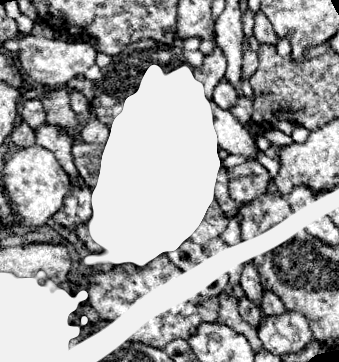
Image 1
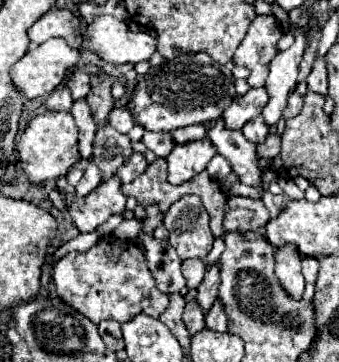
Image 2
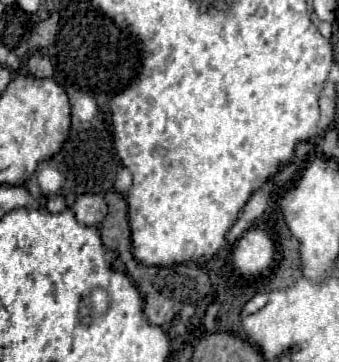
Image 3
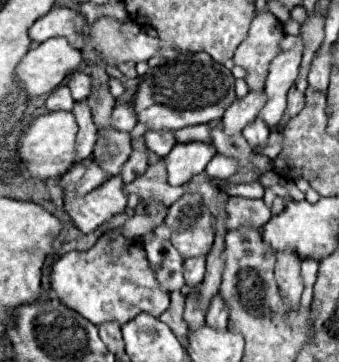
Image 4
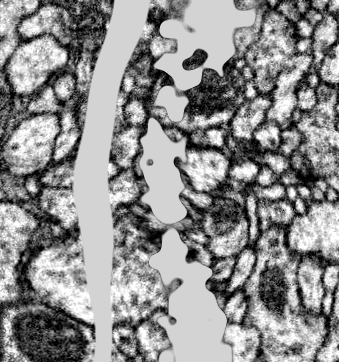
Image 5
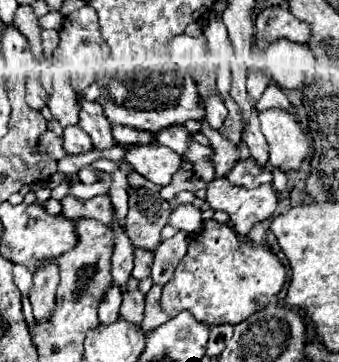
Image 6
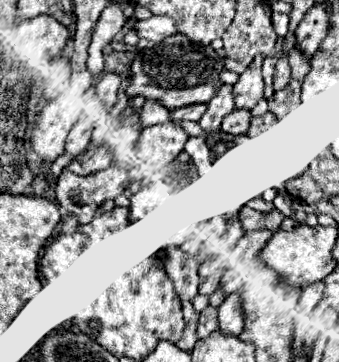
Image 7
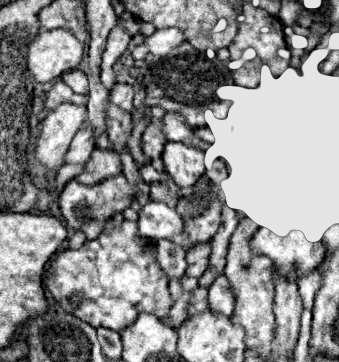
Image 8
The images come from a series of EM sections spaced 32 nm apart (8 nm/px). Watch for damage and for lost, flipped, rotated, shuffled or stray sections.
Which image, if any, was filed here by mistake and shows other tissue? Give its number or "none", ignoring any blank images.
3

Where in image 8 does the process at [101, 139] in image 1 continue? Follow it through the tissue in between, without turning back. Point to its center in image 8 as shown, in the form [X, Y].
[122, 93]

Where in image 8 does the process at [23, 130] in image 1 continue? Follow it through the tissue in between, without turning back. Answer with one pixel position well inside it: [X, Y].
[60, 93]

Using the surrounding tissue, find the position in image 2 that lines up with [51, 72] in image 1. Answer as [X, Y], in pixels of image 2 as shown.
[108, 51]

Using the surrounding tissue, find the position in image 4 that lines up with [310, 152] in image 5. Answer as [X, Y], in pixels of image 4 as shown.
[296, 156]

